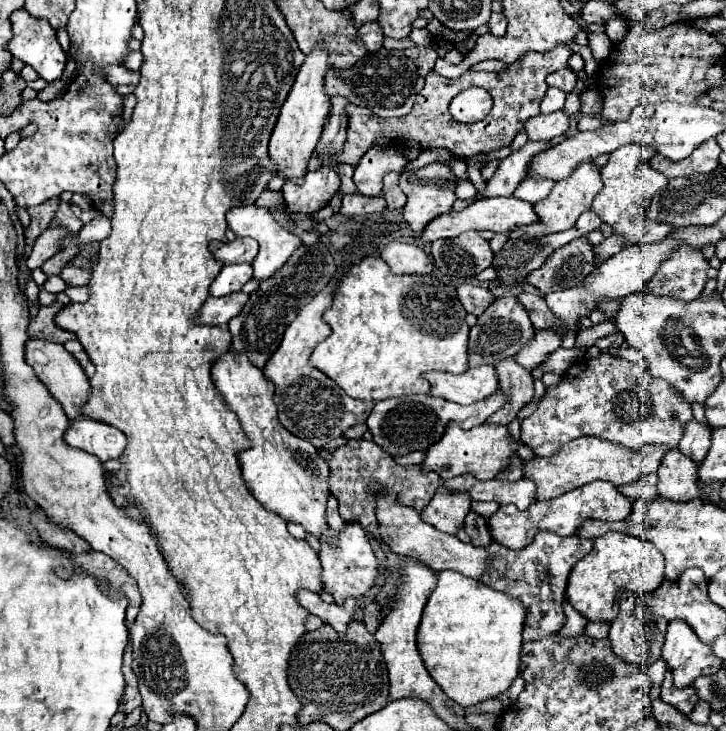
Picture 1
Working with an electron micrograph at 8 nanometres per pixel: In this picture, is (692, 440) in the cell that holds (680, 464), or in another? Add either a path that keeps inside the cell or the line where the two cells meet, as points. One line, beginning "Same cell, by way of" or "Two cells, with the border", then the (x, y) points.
Two cells, with the border (678, 448), (679, 451), (682, 451), (685, 455), (687, 455), (687, 457), (690, 457), (693, 461), (695, 461), (695, 463), (698, 464)

